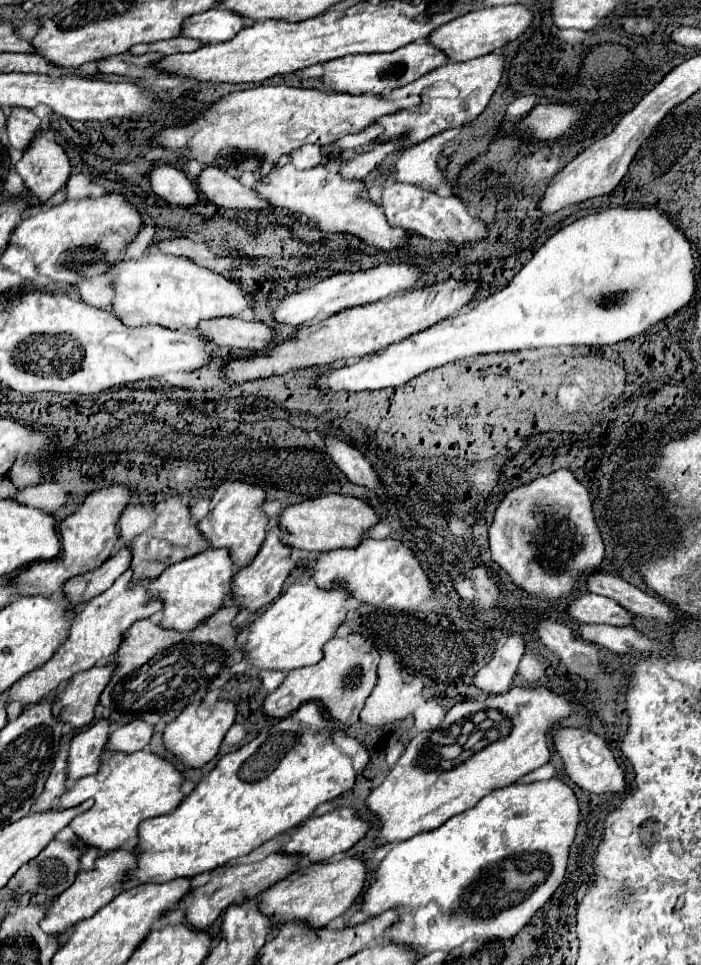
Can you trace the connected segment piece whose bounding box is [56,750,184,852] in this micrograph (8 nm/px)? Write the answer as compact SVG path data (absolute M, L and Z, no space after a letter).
M140 750L130 756L116 752L102 760L96 774L76 780L74 786L60 796L56 810L80 806L82 802L92 798L94 806L90 810L74 816L68 826L74 830L76 838L84 846L92 846L102 852L116 850L126 840L136 840L136 836L138 836L136 828L142 820L168 814L182 802L182 798L184 798L184 794L180 792L182 780L184 778L176 770L174 762L162 760L160 756L156 756L152 752Z

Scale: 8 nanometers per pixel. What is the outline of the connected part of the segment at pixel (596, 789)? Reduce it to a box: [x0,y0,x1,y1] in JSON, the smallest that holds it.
[552,728,624,794]

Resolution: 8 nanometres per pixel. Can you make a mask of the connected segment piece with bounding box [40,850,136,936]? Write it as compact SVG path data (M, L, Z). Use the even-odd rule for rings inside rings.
M116 850L116 852L110 852L104 858L98 858L94 862L92 870L86 870L86 872L80 870L74 884L68 890L64 890L60 896L54 898L52 906L46 910L46 916L40 920L40 928L50 936L60 936L68 928L78 924L80 920L94 916L102 906L106 906L116 896L116 892L122 890L124 876L134 864L136 864L134 850Z

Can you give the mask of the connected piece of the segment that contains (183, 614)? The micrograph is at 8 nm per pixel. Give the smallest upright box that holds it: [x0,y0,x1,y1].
[148,548,234,630]

